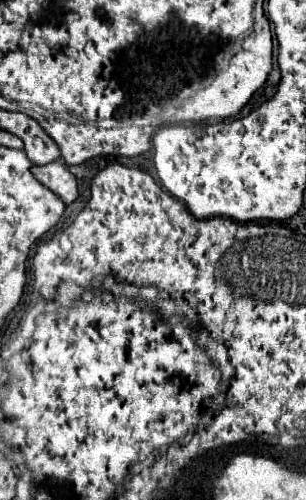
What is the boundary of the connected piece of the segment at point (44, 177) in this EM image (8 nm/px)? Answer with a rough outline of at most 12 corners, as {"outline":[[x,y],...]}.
{"outline":[[62,159],[34,165],[42,185],[66,205],[78,197],[76,177]]}

